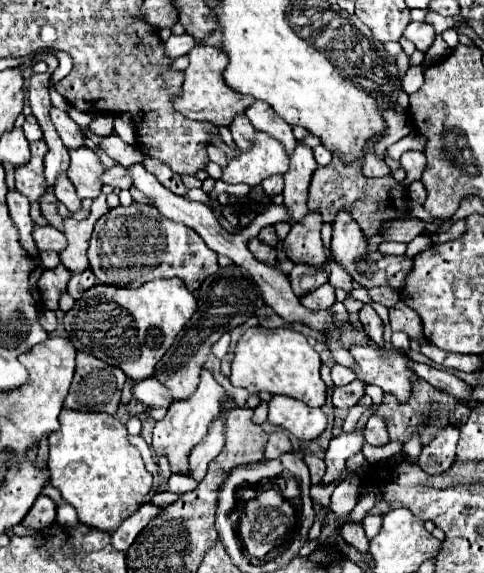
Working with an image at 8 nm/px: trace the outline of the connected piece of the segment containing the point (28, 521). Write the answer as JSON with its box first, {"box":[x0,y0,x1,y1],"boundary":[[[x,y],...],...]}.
{"box":[22,494,56,530],"boundary":[[[40,494],[40,498],[36,498],[34,506],[26,514],[26,518],[22,520],[24,526],[36,528],[36,530],[46,530],[54,522],[56,522],[56,504],[44,494]]]}

